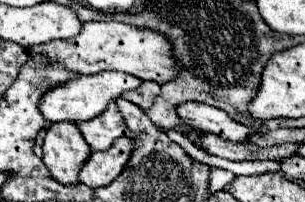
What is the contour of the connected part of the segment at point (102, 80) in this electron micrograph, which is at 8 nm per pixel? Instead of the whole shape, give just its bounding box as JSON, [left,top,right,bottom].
[39,71,141,123]

